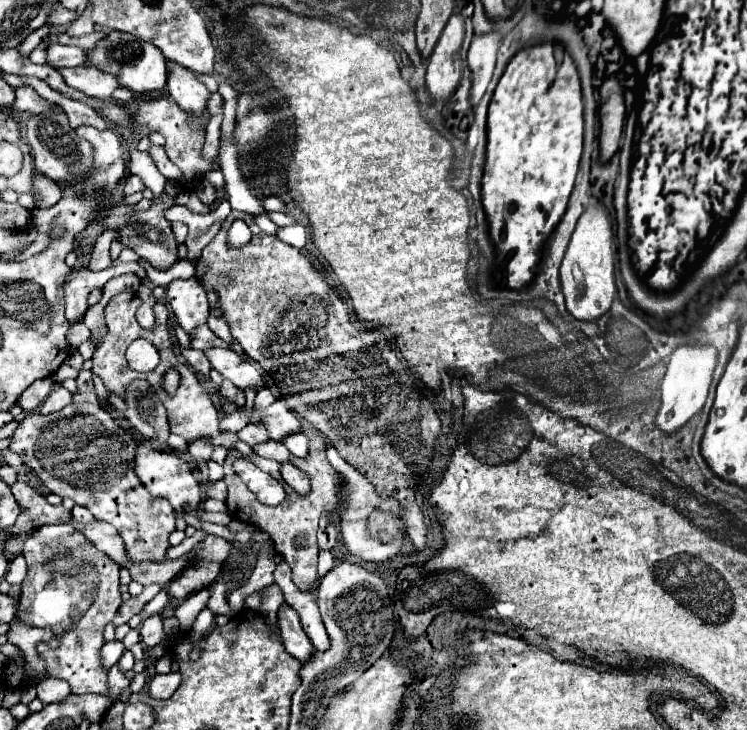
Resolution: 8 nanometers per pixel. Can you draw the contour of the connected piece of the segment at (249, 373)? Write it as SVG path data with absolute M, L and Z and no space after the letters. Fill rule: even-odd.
M206 349L206 357L216 371L220 371L226 379L230 379L236 387L264 387L264 379L258 373L256 364L242 359L232 349Z

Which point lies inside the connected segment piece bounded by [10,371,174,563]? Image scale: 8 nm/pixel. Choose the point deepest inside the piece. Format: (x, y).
(70, 454)

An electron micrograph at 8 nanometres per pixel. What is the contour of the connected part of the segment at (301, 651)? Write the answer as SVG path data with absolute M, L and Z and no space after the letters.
M282 603L280 611L278 611L278 625L280 625L280 637L282 637L282 643L284 643L286 651L292 657L296 657L300 663L308 661L314 647L312 647L308 635L304 633L300 617L292 609L292 605Z

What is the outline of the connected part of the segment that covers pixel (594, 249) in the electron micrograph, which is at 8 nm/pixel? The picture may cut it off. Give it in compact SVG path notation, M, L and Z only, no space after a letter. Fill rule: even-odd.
M592 203L580 217L568 251L560 267L562 293L568 313L578 321L596 321L610 311L616 297L614 285L614 233L608 211L600 203Z

